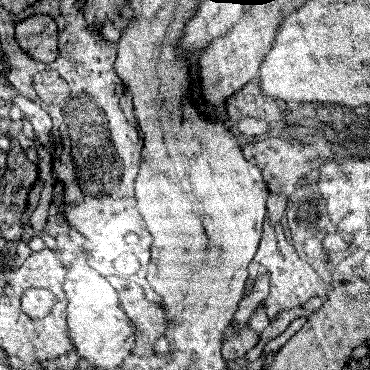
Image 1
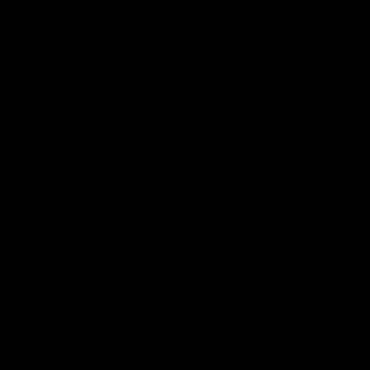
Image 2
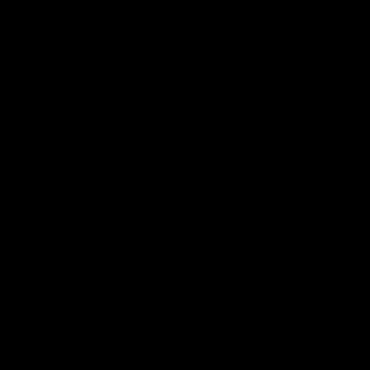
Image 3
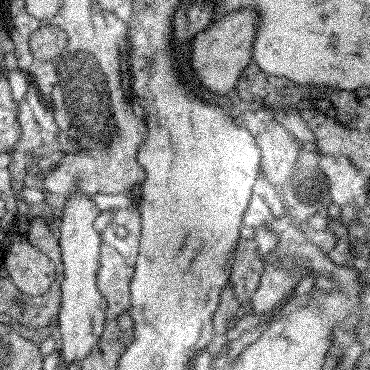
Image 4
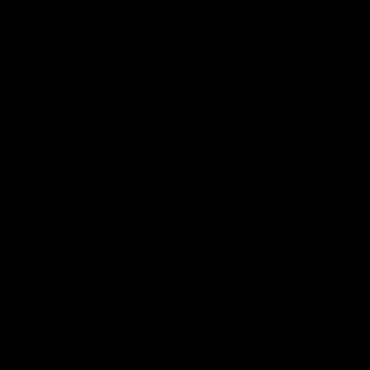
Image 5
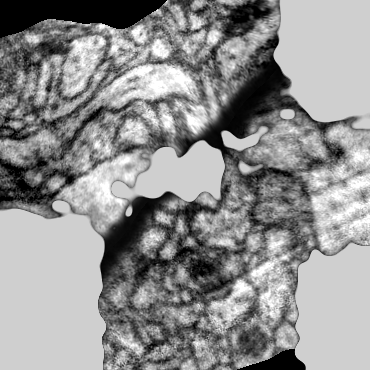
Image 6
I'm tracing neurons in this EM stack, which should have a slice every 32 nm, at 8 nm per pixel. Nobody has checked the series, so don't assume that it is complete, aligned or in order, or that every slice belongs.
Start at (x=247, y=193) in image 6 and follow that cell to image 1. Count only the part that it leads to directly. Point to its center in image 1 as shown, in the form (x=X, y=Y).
(x=285, y=162)

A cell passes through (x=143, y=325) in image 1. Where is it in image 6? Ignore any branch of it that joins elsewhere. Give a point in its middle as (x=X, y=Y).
(x=95, y=138)

